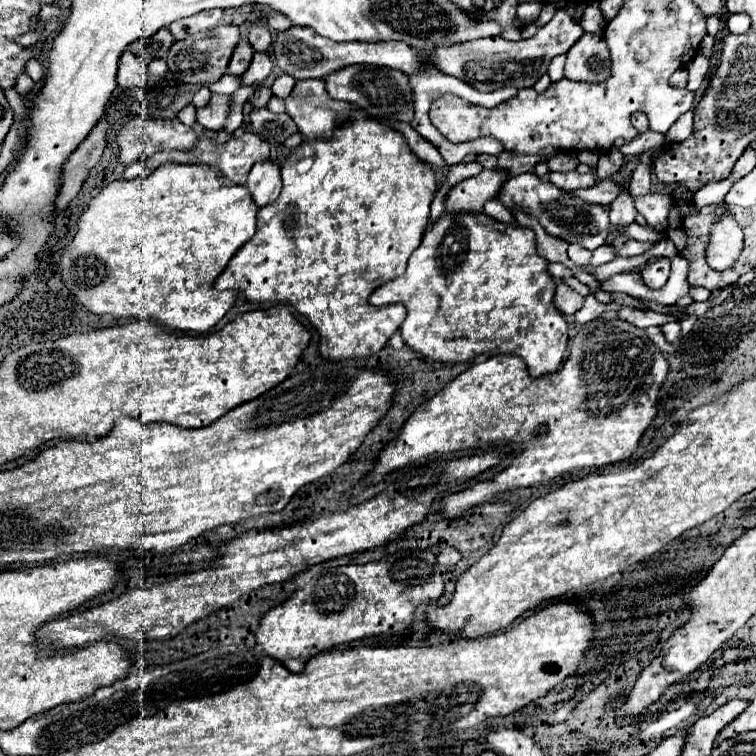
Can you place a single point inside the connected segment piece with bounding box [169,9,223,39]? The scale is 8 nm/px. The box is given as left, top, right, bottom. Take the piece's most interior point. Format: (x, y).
(206, 19)

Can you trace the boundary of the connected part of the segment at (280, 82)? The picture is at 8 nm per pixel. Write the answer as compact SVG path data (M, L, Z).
M281 75L281 77L277 77L275 81L273 81L273 87L271 87L271 91L273 91L273 95L275 97L287 97L289 95L289 91L293 89L293 85L295 85L295 79L291 77L291 75Z

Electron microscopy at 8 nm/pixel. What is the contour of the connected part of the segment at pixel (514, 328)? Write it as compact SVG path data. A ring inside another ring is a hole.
M479 213L479 215L443 215L433 227L429 227L425 231L421 245L409 257L409 265L407 265L405 275L393 279L393 281L387 281L379 289L375 289L373 295L369 297L369 303L375 305L375 307L383 307L383 305L389 305L389 303L405 305L407 317L405 317L405 321L401 325L401 337L403 337L405 345L409 345L413 351L421 353L423 357L429 357L429 359L441 361L441 363L465 363L465 361L473 361L477 355L485 355L485 353L487 355L495 355L495 353L517 355L517 357L521 357L527 363L527 371L535 379L535 377L541 377L541 375L557 371L561 367L561 361L563 361L563 355L565 355L565 347L567 347L567 321L553 307L553 293L555 293L555 279L547 275L547 261L543 257L539 257L537 251L535 251L535 233L531 229L527 229L527 227L503 225L503 223L495 221L495 219ZM479 339L491 339L491 341L503 341L503 343L499 347L495 347L495 349L489 349L485 345L485 341L479 341Z

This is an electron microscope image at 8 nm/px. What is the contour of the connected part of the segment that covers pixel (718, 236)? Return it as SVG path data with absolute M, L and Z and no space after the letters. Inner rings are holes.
M721 217L711 231L707 247L707 263L713 269L729 269L743 251L743 233L733 217Z

